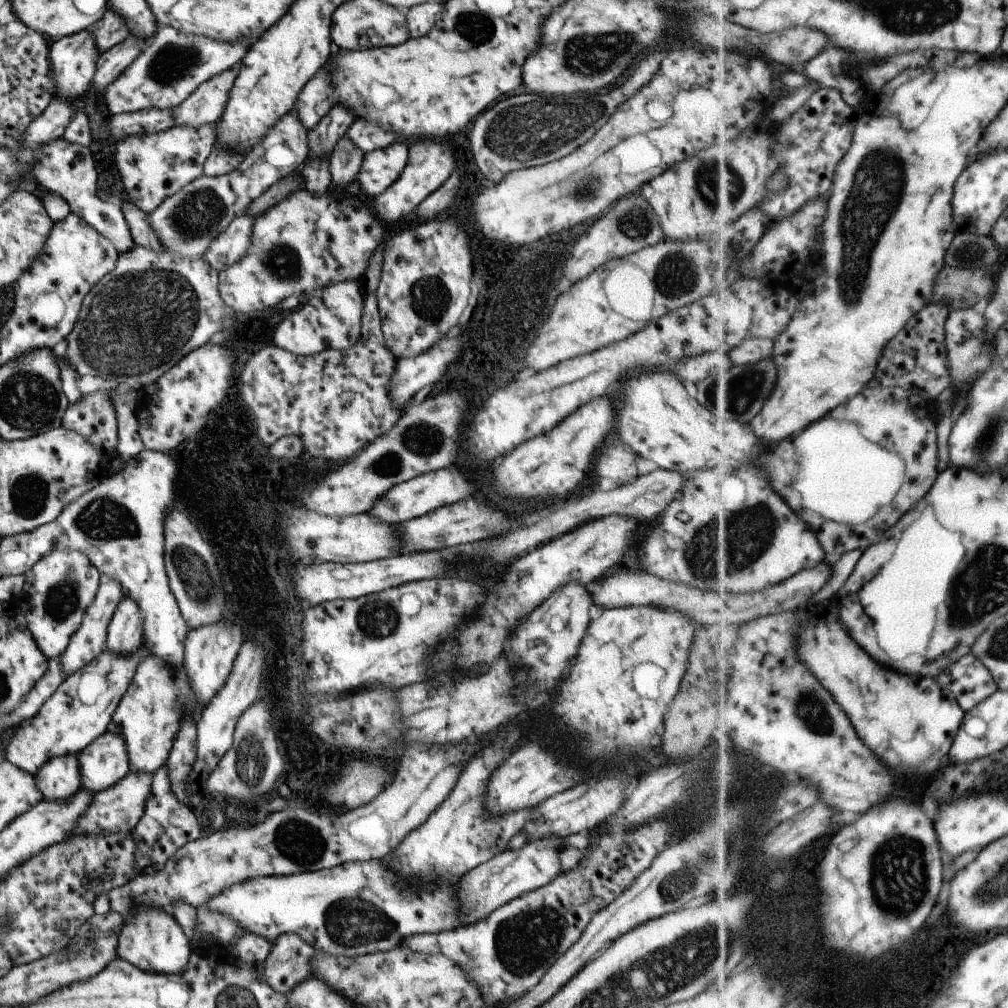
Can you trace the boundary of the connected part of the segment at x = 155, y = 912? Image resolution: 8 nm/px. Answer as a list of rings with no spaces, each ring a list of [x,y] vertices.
[[[147,905],[134,907],[133,916],[125,922],[119,935],[117,955],[139,970],[155,974],[182,974],[186,971],[192,954],[189,934],[166,912]]]

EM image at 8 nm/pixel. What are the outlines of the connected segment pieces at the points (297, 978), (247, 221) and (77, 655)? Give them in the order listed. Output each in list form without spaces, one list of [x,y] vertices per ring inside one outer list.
[[[292,934],[281,935],[271,943],[271,952],[263,963],[268,985],[285,996],[295,985],[313,976],[309,962],[318,951]]]
[[[250,213],[235,217],[228,228],[210,244],[204,259],[214,270],[220,272],[247,256],[255,220],[255,216]]]
[[[101,575],[99,578],[99,588],[94,601],[91,602],[90,607],[86,610],[81,621],[81,626],[73,635],[66,651],[61,655],[61,668],[66,675],[72,675],[76,671],[82,670],[86,664],[98,658],[103,652],[110,620],[123,598],[123,593],[119,588],[118,582],[111,580],[108,576]]]

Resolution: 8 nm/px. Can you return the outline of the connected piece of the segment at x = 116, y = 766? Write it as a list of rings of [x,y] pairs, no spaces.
[[[107,731],[77,756],[81,789],[92,795],[107,790],[129,774],[125,743],[120,734]]]

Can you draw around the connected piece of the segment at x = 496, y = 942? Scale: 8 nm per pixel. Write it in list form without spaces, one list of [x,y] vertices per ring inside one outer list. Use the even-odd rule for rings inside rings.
[[[652,820],[648,826],[628,831],[596,836],[587,848],[582,850],[584,858],[576,868],[560,873],[547,886],[520,896],[501,908],[494,910],[489,918],[468,927],[458,927],[450,931],[438,933],[421,933],[414,938],[408,938],[406,944],[416,952],[440,952],[446,954],[469,980],[469,984],[481,991],[481,998],[488,1007],[504,1006],[518,997],[522,997],[540,983],[550,966],[563,956],[584,933],[596,910],[609,906],[622,892],[625,892],[646,868],[650,867],[653,859],[667,848],[674,829],[668,822]]]

